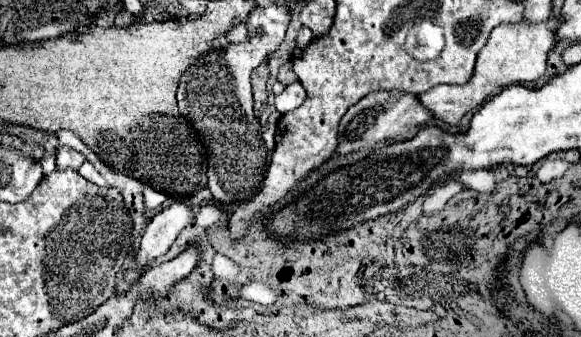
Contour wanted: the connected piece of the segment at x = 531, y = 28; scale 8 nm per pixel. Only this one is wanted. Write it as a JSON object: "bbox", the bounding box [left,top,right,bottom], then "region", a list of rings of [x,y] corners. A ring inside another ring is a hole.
{"bbox":[418,18,560,126],"region":[[[550,18],[540,24],[520,22],[520,24],[512,24],[512,26],[510,24],[496,26],[490,32],[484,48],[478,52],[476,70],[474,70],[474,76],[470,78],[470,82],[466,82],[462,86],[446,86],[446,84],[436,86],[434,90],[428,90],[418,96],[420,104],[426,110],[430,110],[432,118],[436,118],[444,124],[450,124],[450,126],[458,126],[462,116],[480,108],[488,98],[496,96],[502,88],[506,88],[510,84],[538,80],[546,72],[546,58],[548,58],[548,52],[554,48],[558,24],[560,24],[560,18]]]}

